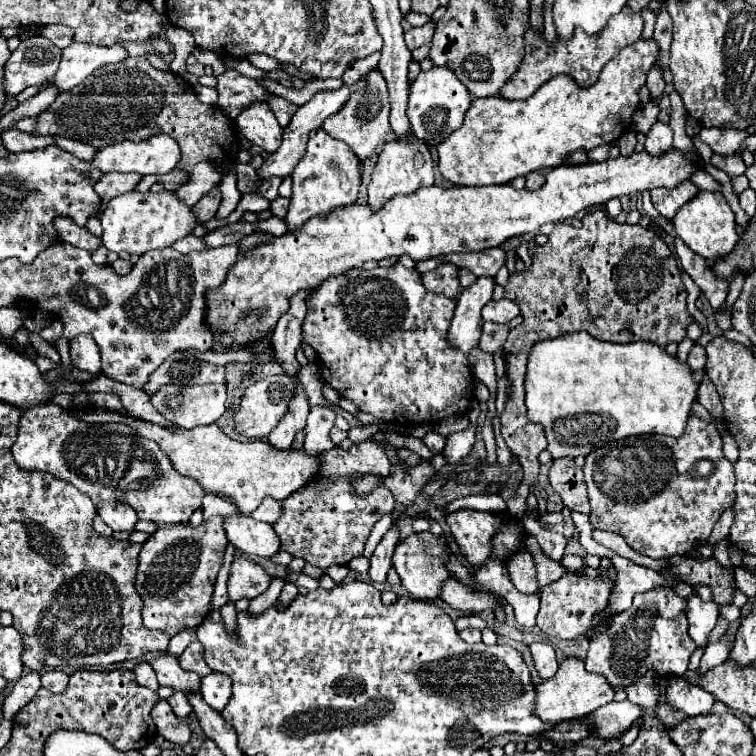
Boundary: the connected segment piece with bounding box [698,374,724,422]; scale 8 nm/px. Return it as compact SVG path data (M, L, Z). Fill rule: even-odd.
M708 375L700 382L698 389L698 401L708 410L708 412L719 421L723 422L724 418L723 406L721 399L716 391L715 386L712 384Z

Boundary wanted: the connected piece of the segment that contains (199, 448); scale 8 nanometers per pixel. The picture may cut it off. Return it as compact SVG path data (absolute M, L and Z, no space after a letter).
M92 408L86 412L74 410L72 414L86 422L126 422L138 428L142 436L154 440L168 454L168 458L172 460L174 468L180 474L198 480L198 484L210 494L218 494L218 492L228 494L234 500L234 504L240 508L240 512L244 512L246 516L250 516L266 496L274 500L286 500L294 492L308 486L318 476L320 470L320 454L308 454L304 448L278 450L266 438L252 442L236 442L228 438L216 424L194 430L178 428L178 432L174 434L174 432L166 432L166 428L158 428L156 424L100 408Z

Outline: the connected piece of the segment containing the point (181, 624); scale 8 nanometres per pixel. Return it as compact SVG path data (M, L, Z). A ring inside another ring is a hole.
M214 516L200 526L178 524L158 528L142 546L136 588L142 596L142 618L146 628L162 630L168 636L176 636L184 628L196 628L210 612L214 594L214 582L222 566L222 556L228 538L224 530L224 518ZM152 566L152 580L150 580Z

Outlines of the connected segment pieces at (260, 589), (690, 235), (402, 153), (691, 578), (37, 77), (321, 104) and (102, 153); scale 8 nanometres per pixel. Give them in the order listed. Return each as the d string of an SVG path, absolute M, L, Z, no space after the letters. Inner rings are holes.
M238 556L232 562L232 570L230 570L230 580L228 580L228 594L232 602L238 602L242 598L256 598L260 594L264 594L270 586L272 578L270 574L256 562Z
M698 192L698 200L690 200L690 204L684 204L678 214L672 218L676 234L684 240L684 244L700 254L702 258L716 262L720 258L726 258L736 242L740 240L740 236L736 234L736 222L734 222L734 212L728 206L726 198L720 192Z
M408 136L408 138L394 140L394 142L386 142L372 170L372 182L368 186L368 204L374 210L378 210L382 208L384 202L388 202L390 198L398 194L412 194L424 186L432 186L434 184L432 168L434 168L434 162L432 162L430 150L422 140Z
M674 556L670 558L670 568L664 572L682 572L686 578L686 584L698 586L706 584L712 590L712 600L720 606L732 604L736 594L736 578L732 570L726 570L722 564L718 564L714 558L710 560L694 560L688 556Z
M32 36L20 42L6 62L6 92L14 98L28 86L40 86L58 72L62 50L44 36Z
M362 78L360 82L352 84L352 86L342 86L340 90L322 90L322 92L316 92L312 96L310 102L306 102L304 106L298 108L298 112L294 114L294 120L288 124L288 128L284 130L284 138L282 138L282 146L278 148L278 152L274 152L274 156L268 156L266 162L256 170L258 174L258 180L266 180L270 176L290 176L290 172L294 170L294 166L302 160L304 152L306 152L306 142L308 142L308 134L316 128L322 128L322 122L332 116L334 112L338 112L342 108L342 104L346 104L346 100L350 98L352 92L356 92L358 88L362 88L362 84L366 84L366 80Z
M156 134L142 142L118 142L98 150L94 166L102 172L168 174L180 162L180 146L168 134Z

